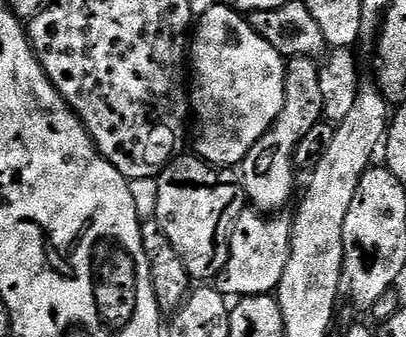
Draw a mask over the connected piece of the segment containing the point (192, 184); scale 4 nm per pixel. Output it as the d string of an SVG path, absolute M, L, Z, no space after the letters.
M189 154L174 158L157 175L159 204L155 221L167 232L167 240L179 252L179 260L183 260L190 279L213 280L227 264L233 225L247 206L245 188L232 169L212 166Z

